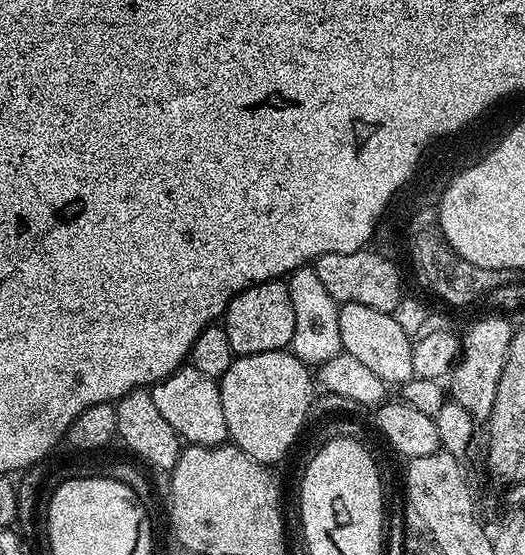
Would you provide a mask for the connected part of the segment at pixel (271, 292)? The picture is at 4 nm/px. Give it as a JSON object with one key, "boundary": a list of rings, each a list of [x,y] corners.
{"boundary":[[[271,279],[265,283],[256,283],[244,291],[238,292],[228,302],[227,309],[224,310],[222,326],[226,337],[230,337],[230,349],[233,356],[285,350],[294,337],[294,304],[290,302],[287,282],[280,279]]]}

